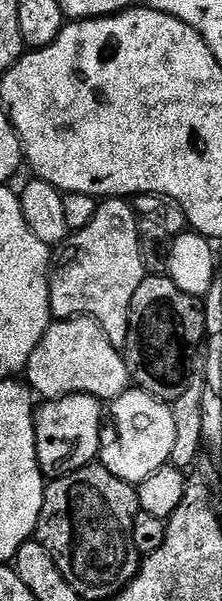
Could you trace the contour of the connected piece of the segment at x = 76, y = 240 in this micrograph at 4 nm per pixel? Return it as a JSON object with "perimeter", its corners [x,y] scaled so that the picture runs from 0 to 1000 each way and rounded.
{"perimeter":[[[482,329],[446,334],[432,359],[414,359],[414,373],[396,379],[329,384],[279,404],[234,436],[225,453],[225,519],[248,531],[410,529],[486,559],[486,566],[527,582],[563,584],[577,566],[577,526],[595,493],[613,493],[613,479],[631,479],[649,461],[640,441],[640,414],[622,404],[626,361],[604,354],[599,341],[559,329]]]}

